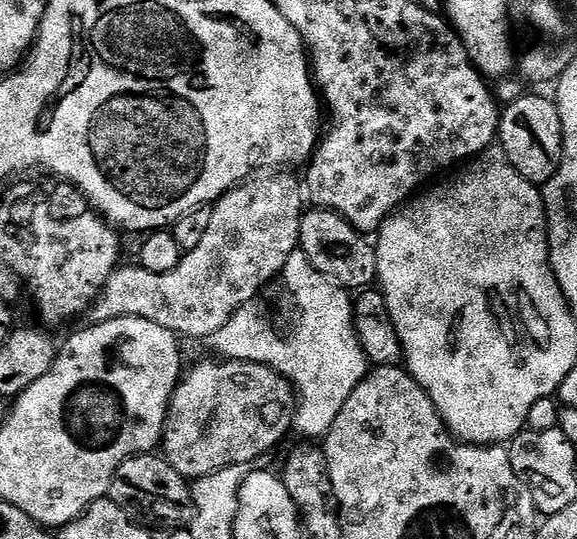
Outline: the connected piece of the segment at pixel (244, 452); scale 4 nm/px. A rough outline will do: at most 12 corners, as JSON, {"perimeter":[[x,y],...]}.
{"perimeter":[[200,363],[177,383],[162,457],[195,481],[252,465],[292,427],[274,369]]}

